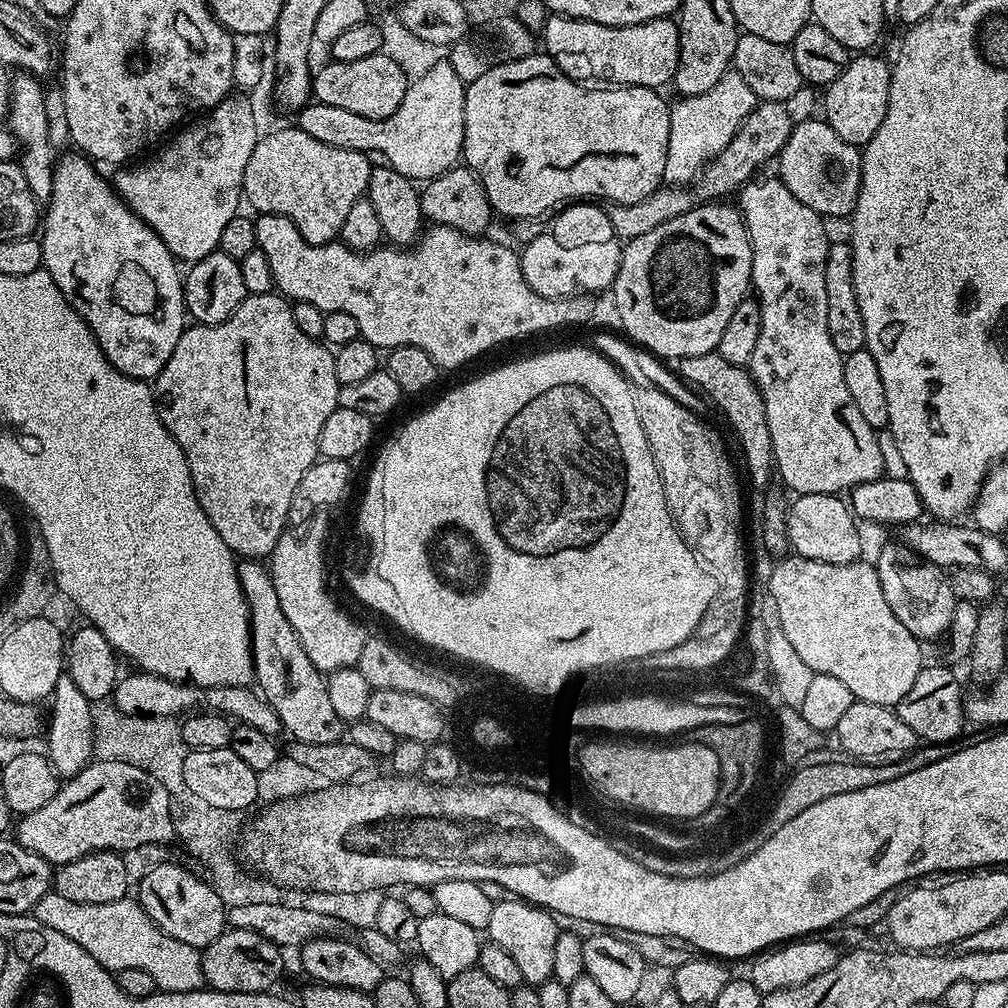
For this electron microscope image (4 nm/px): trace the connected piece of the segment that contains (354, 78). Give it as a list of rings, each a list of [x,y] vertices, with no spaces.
[[[383,54],[361,58],[356,62],[332,60],[313,75],[312,96],[326,106],[342,106],[342,110],[362,114],[362,118],[381,120],[398,110],[409,83],[410,79],[401,66]]]

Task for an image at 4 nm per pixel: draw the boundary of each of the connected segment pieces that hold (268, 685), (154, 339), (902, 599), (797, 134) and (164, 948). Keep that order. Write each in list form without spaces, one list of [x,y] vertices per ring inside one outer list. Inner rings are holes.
[[[244,558],[236,565],[236,573],[248,603],[250,623],[252,625],[252,670],[255,683],[268,705],[278,714],[283,731],[289,732],[292,740],[301,740],[307,744],[321,744],[322,742],[338,742],[345,735],[346,724],[334,714],[334,706],[330,702],[328,681],[325,673],[318,669],[306,658],[306,650],[302,650],[302,642],[298,642],[298,634],[294,634],[294,626],[286,622],[286,614],[278,606],[278,593],[274,590],[271,571],[264,568],[259,559]]]
[[[83,154],[75,155],[61,155],[56,161],[54,180],[52,182],[52,197],[46,201],[46,211],[42,216],[42,231],[38,236],[40,245],[42,246],[42,258],[44,259],[42,265],[43,271],[48,272],[50,278],[54,278],[58,290],[62,290],[62,298],[66,298],[66,302],[83,318],[86,326],[90,326],[90,330],[94,334],[98,346],[102,346],[102,354],[106,354],[108,361],[118,371],[135,380],[155,381],[156,375],[162,370],[162,366],[166,366],[166,362],[170,362],[170,354],[174,354],[174,346],[178,346],[178,338],[182,338],[186,327],[182,272],[176,269],[178,267],[178,261],[166,246],[166,242],[162,242],[162,238],[158,238],[156,231],[147,222],[132,213],[132,209],[120,199],[119,192],[116,191],[115,187],[109,181],[107,184],[96,173],[97,165]]]
[[[903,542],[886,545],[874,557],[874,563],[878,582],[882,582],[882,594],[886,594],[886,603],[894,610],[894,618],[898,618],[898,622],[921,642],[935,636],[943,637],[952,625],[957,602],[949,577]]]
[[[813,118],[802,122],[786,138],[786,146],[782,146],[778,157],[780,172],[778,179],[798,198],[798,202],[806,202],[810,210],[817,212],[822,218],[828,216],[851,217],[860,193],[862,178],[861,149],[850,142],[842,142],[838,134],[823,118]]]
[[[50,890],[42,898],[38,898],[34,915],[38,922],[42,922],[42,926],[50,926],[50,930],[58,930],[58,934],[66,934],[70,942],[78,942],[78,946],[82,946],[86,954],[90,954],[103,968],[107,968],[113,974],[131,968],[146,970],[146,974],[154,978],[157,989],[162,992],[198,992],[205,987],[201,949],[186,946],[186,942],[178,942],[178,938],[170,938],[170,934],[162,931],[135,899],[125,898],[118,902],[83,904],[70,902],[70,898],[62,898],[62,894]]]

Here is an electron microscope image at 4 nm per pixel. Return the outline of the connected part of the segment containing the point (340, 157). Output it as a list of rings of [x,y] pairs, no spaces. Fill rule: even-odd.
[[[295,126],[280,128],[269,136],[261,135],[254,146],[254,154],[250,154],[250,162],[246,162],[244,175],[243,199],[256,207],[257,213],[269,212],[290,218],[294,226],[311,244],[330,244],[339,237],[342,222],[346,222],[346,214],[350,206],[358,202],[368,191],[373,161],[362,152],[342,150],[334,146],[326,146],[326,142],[318,142],[318,138],[310,138],[302,129]]]

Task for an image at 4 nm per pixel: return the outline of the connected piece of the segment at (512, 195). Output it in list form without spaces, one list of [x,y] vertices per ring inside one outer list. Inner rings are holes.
[[[547,54],[508,58],[466,84],[462,156],[482,182],[493,213],[501,212],[509,221],[540,218],[551,208],[593,198],[614,204],[642,202],[661,187],[666,170],[670,104],[660,95],[655,88],[585,86],[571,80]]]

